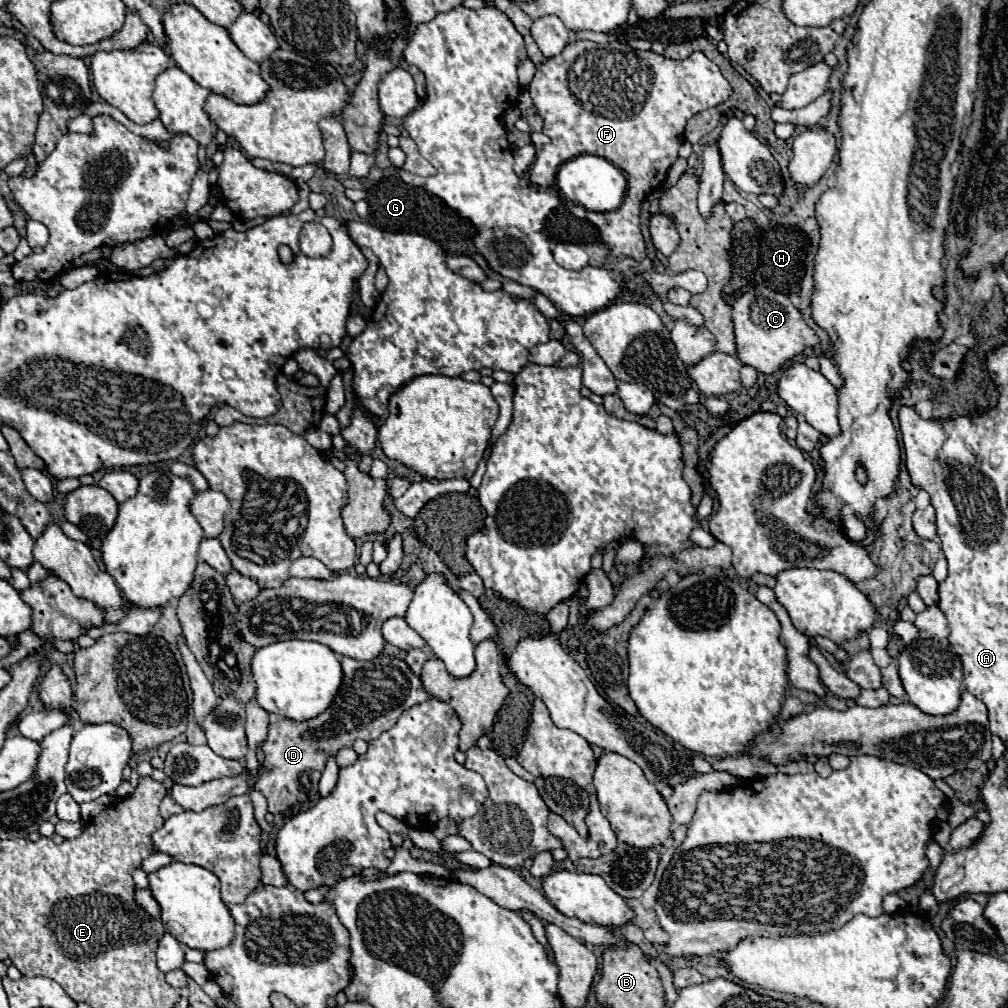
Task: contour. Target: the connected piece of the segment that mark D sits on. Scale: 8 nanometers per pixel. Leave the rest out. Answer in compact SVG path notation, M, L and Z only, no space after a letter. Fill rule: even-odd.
M380 654L376 660L358 662L342 656L340 664L344 672L342 686L328 710L306 722L284 718L270 722L268 726L268 736L262 742L266 760L264 772L260 768L258 790L266 796L270 814L282 814L294 804L314 802L318 798L318 780L328 758L334 758L342 748L352 748L358 738L366 742L376 740L396 724L402 712L428 698L428 694L422 692L418 676L398 658L392 658L390 662L390 656ZM402 692L406 692L406 696Z

